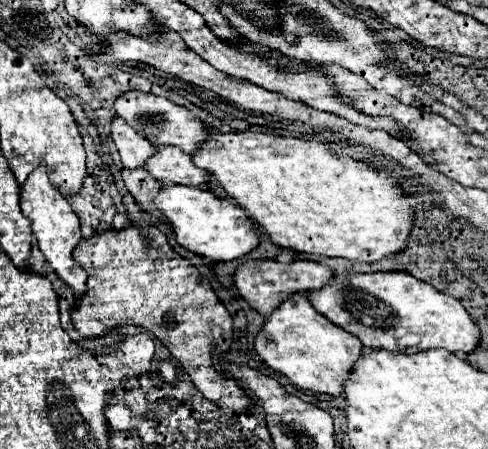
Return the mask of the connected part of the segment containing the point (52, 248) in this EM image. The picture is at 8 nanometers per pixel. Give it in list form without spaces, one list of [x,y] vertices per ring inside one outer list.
[[[38,167],[36,171],[32,171],[32,175],[28,175],[24,187],[20,187],[20,207],[22,207],[24,217],[30,219],[32,231],[34,231],[34,235],[38,239],[38,247],[44,253],[46,261],[52,265],[52,269],[56,271],[56,275],[78,297],[82,297],[84,295],[84,287],[86,287],[86,273],[72,259],[72,251],[82,241],[82,237],[80,237],[80,221],[78,221],[76,213],[72,211],[70,203],[66,201],[66,197],[50,185],[44,167]]]

